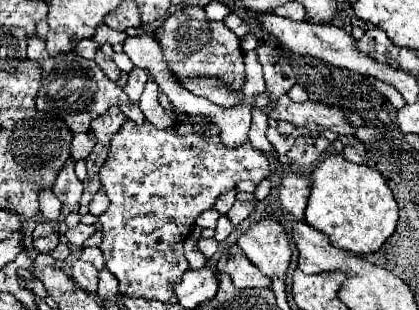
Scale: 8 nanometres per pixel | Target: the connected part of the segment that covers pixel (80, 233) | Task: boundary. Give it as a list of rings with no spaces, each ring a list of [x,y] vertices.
[[[79,223],[77,227],[69,229],[65,237],[67,237],[67,241],[69,241],[71,247],[79,247],[81,249],[85,245],[85,241],[95,235],[95,231],[97,231],[95,225],[83,225],[83,223]]]

